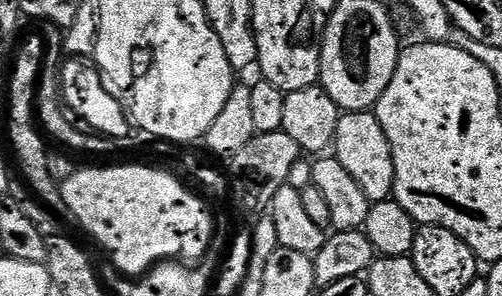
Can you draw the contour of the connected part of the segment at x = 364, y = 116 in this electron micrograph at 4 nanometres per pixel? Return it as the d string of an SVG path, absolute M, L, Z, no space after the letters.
M373 111L342 112L339 115L332 154L340 162L340 166L344 166L344 170L352 174L371 204L379 204L382 200L393 197L396 166L392 162L392 146L388 142L388 134L384 134L384 126L380 126Z

